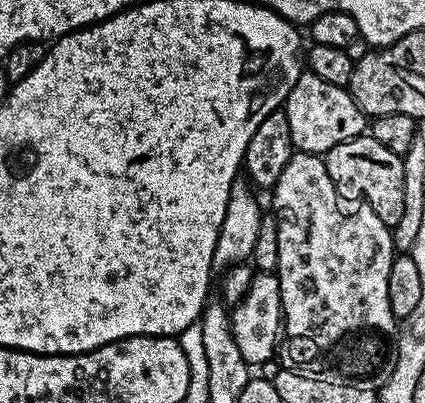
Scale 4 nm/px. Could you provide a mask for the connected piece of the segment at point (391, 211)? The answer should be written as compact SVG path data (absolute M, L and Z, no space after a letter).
M370 136L351 138L342 144L334 144L328 153L323 155L326 172L330 172L330 180L334 180L334 188L341 199L360 198L363 205L369 206L389 228L398 224L402 217L402 176L404 175L403 157L388 151L383 144L378 144Z

